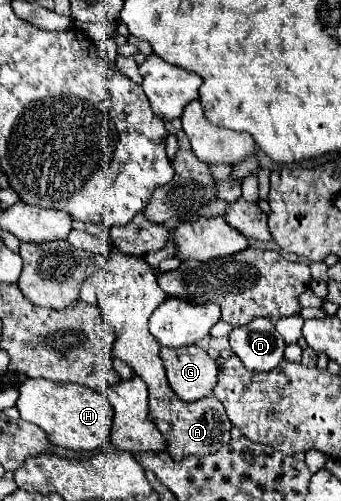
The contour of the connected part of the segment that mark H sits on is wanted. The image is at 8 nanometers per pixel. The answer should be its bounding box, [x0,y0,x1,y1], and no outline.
[17,379,113,451]

